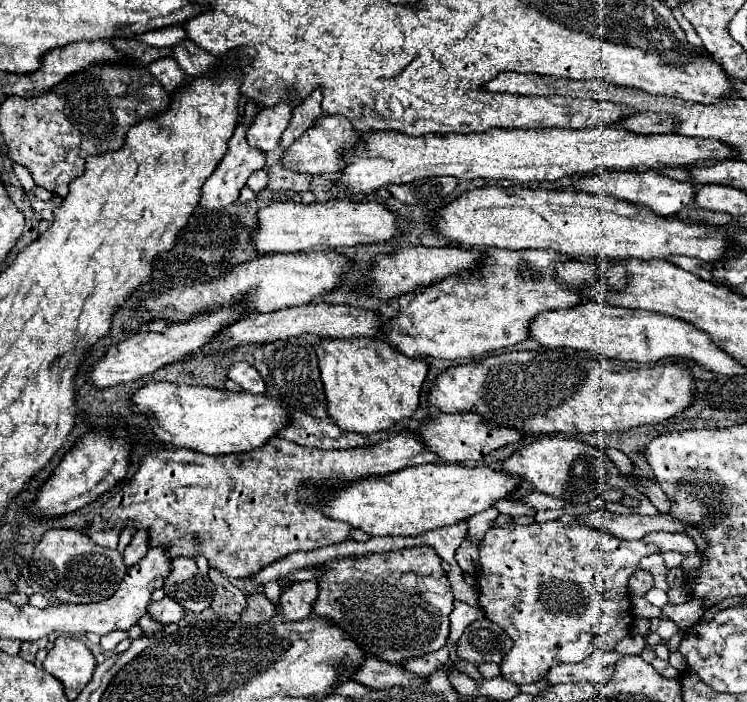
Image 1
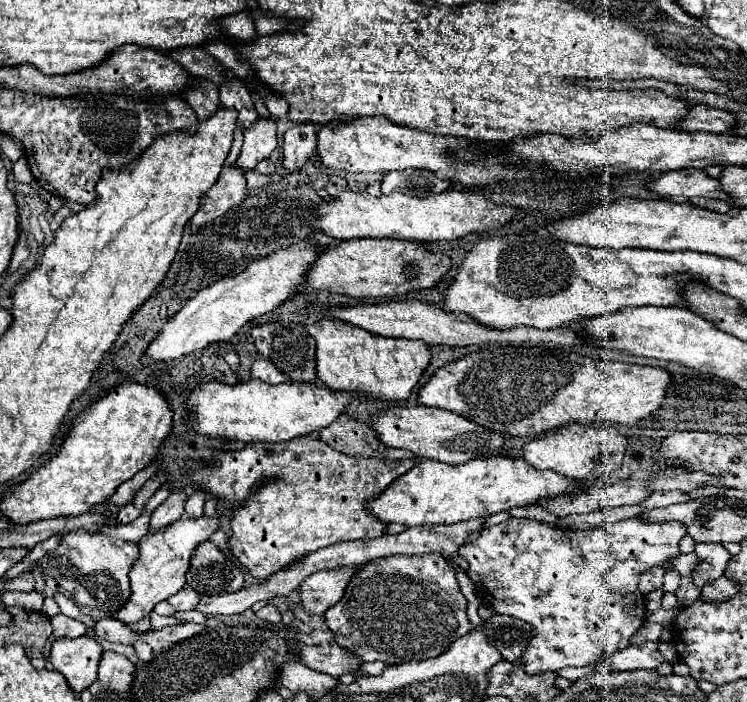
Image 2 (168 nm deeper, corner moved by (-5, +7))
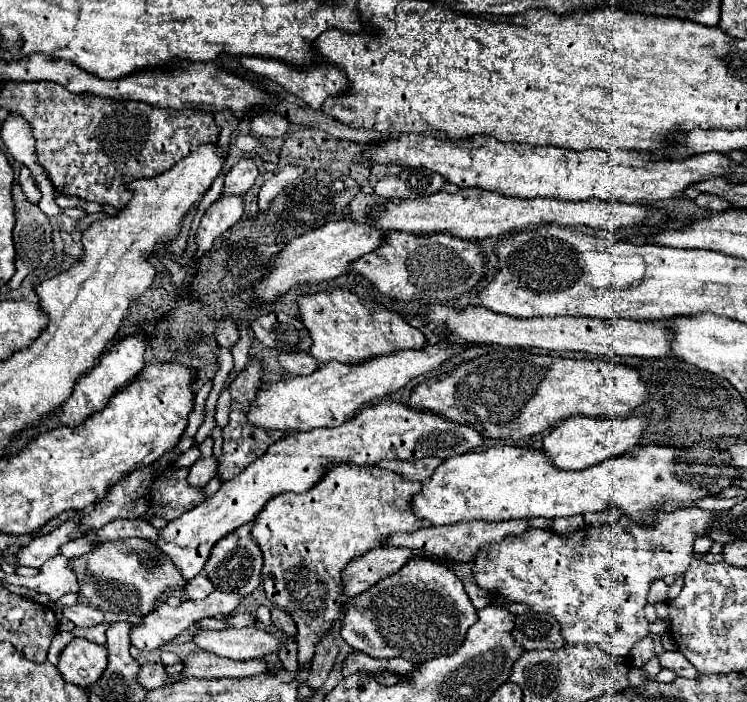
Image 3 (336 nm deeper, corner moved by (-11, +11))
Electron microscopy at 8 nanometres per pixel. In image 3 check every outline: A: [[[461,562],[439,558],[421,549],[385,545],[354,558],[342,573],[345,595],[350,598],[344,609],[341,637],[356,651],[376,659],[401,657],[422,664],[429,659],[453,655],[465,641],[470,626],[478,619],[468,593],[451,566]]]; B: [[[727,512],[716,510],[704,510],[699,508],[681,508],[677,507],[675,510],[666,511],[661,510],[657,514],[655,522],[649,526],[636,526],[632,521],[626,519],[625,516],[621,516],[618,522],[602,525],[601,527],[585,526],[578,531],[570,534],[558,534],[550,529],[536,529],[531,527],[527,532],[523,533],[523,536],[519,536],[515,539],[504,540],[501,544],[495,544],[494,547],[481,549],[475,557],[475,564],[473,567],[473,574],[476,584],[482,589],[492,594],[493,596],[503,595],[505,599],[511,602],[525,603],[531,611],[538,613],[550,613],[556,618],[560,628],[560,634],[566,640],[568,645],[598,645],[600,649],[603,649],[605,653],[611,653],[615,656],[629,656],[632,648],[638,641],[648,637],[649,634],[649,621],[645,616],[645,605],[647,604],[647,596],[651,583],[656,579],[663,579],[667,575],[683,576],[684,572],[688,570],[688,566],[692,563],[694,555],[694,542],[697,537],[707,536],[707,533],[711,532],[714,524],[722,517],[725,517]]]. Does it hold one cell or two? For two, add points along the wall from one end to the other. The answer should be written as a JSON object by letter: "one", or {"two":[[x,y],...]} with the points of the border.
{"A":{"two":[[450,567],[440,561],[415,557],[393,575],[385,576],[350,598]]},"B":"one"}

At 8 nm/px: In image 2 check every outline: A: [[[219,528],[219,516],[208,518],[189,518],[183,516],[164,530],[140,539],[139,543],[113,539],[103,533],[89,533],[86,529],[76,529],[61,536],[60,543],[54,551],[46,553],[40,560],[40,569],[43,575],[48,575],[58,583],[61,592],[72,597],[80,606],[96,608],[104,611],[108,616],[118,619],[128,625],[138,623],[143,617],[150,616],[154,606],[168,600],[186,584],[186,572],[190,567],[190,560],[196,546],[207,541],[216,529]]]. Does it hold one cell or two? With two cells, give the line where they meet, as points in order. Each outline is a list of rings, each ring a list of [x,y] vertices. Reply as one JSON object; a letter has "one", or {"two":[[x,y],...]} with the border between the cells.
{"A":{"two":[[137,544],[137,558],[127,573],[129,596],[118,608],[107,614]]}}

